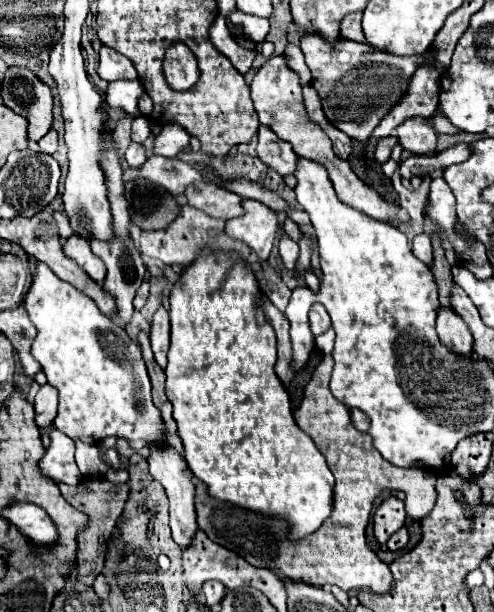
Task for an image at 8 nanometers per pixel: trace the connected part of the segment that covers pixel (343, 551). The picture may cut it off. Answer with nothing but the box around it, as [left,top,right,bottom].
[196,356,436,594]

